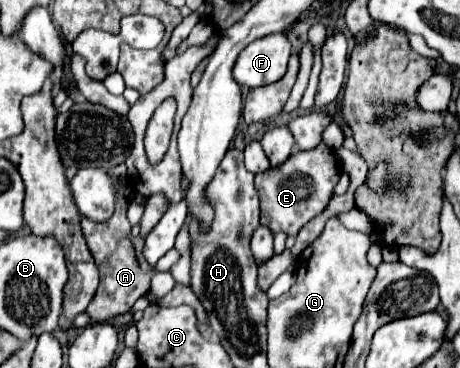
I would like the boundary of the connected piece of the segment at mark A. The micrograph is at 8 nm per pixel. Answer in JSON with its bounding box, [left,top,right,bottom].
[81,198,155,322]

